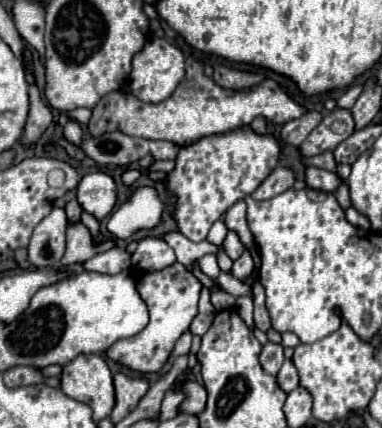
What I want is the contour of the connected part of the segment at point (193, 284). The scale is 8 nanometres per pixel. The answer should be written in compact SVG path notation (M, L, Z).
M174 263L172 267L166 267L156 273L140 275L138 291L140 291L140 297L148 305L150 323L138 335L116 341L108 349L108 357L140 373L158 373L162 365L168 361L178 337L190 327L192 319L196 317L200 289L202 289L202 283L180 263Z

